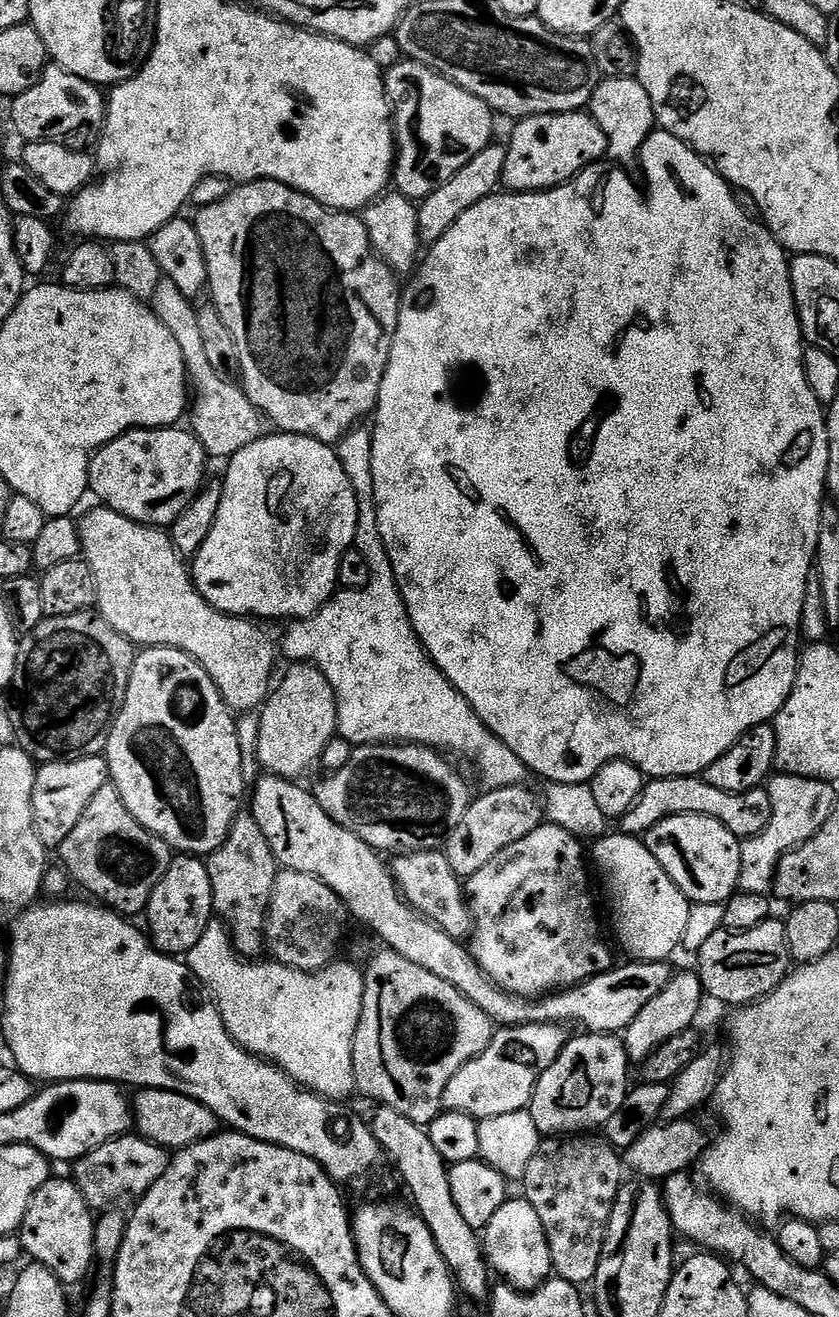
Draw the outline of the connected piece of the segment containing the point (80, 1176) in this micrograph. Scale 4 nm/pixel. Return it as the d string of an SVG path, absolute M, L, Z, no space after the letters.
M125 1134L106 1141L81 1160L75 1161L74 1179L89 1206L94 1210L112 1210L119 1205L116 1204L119 1200L124 1200L127 1196L139 1198L148 1192L150 1186L154 1186L154 1182L166 1174L169 1159L169 1149L158 1146L139 1134Z

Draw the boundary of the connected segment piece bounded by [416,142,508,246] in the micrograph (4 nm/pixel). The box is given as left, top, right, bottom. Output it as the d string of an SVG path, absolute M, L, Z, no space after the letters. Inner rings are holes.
M503 143L488 144L478 154L474 154L474 158L470 158L470 162L466 162L466 166L454 174L454 178L438 186L438 190L431 192L425 200L419 201L416 213L421 245L436 244L438 238L442 238L442 234L446 234L446 230L450 230L450 226L454 226L454 222L458 222L458 218L470 210L470 206L482 202L482 198L493 195L501 187L507 153L508 149Z

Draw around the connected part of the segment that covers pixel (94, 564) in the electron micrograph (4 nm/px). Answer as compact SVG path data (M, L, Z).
M95 506L84 517L79 517L78 527L80 529L80 550L83 559L88 561L90 570L94 570L94 582L98 582L98 598L96 599L96 608L99 615L110 626L114 626L114 630L118 630L118 634L122 634L128 640L131 640L136 646L155 646L157 648L177 648L186 653L187 656L193 656L197 662L206 670L206 674L210 674L210 678L214 682L214 686L218 686L218 690L222 694L222 698L233 713L243 714L251 713L253 710L259 709L258 706L268 696L268 679L272 676L272 667L278 659L278 648L275 643L268 641L268 636L259 628L259 623L253 622L248 618L239 616L229 616L226 612L219 612L202 598L202 594L196 589L196 585L192 583L192 577L189 569L186 567L185 561L182 559L175 546L172 544L171 535L167 531L153 528L146 524L139 524L130 518L126 518L122 514L118 514L113 508L105 508L103 506Z

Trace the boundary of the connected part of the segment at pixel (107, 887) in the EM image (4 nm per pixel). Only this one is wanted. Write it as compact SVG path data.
M111 782L90 798L86 814L82 814L78 826L70 830L70 838L60 844L58 855L64 871L93 896L93 901L125 918L136 918L139 912L141 915L147 909L154 886L162 882L174 859L173 849L168 843L146 830L136 821L134 814L126 810L115 784Z

